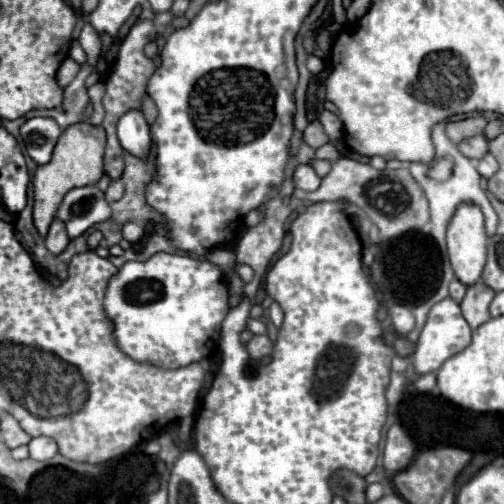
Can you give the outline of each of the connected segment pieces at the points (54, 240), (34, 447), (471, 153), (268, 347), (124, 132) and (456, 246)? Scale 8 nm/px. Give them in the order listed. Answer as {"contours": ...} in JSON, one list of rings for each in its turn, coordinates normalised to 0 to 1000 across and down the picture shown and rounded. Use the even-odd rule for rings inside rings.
{"contours":[[[[107,435],[107,442],[99,446],[99,458],[91,466],[91,494],[103,502],[103,506],[119,506],[131,486],[135,486],[135,466],[131,466],[131,454],[127,454],[127,442],[119,435]]],[[[67,867],[67,871],[56,879],[56,891],[60,891],[60,907],[63,907],[67,915],[103,911],[103,907],[115,899],[115,887],[111,887],[111,879],[107,879],[99,867]]],[[[940,268],[940,272],[913,280],[905,292],[917,308],[925,308],[933,315],[952,315],[968,300],[968,280],[960,268]]],[[[504,665],[504,669],[492,677],[488,692],[492,692],[496,708],[512,716],[512,712],[520,712],[520,708],[528,708],[528,704],[540,700],[540,677],[532,673],[532,665]]],[[[258,216],[234,236],[234,276],[254,304],[270,312],[290,312],[290,304],[298,300],[302,276],[282,220]]],[[[913,403],[905,427],[897,427],[885,458],[889,506],[905,550],[921,565],[952,558],[964,522],[960,427],[940,403]]]]}

